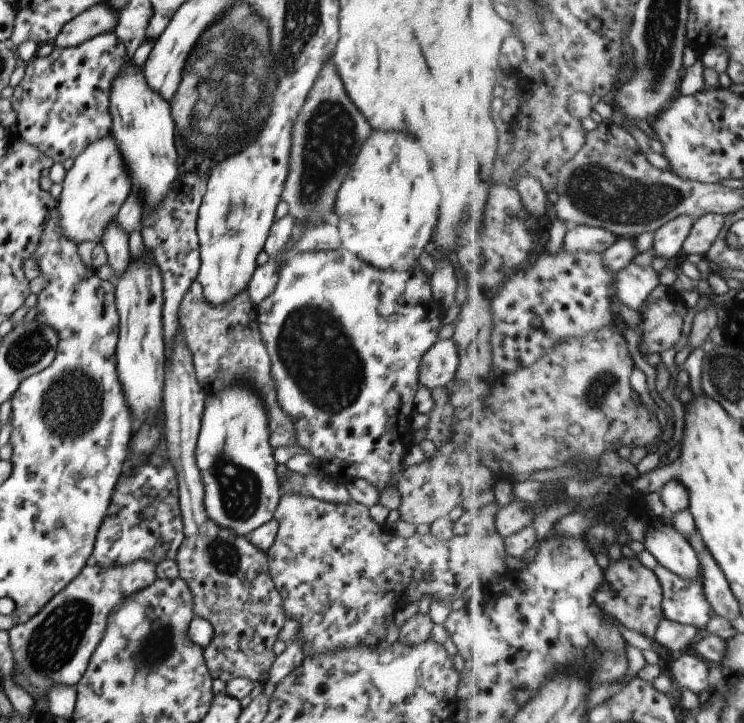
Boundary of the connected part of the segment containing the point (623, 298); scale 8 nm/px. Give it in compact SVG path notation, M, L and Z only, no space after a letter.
M635 263L618 273L617 280L620 282L620 301L639 312L648 296L661 285L660 271L655 266Z

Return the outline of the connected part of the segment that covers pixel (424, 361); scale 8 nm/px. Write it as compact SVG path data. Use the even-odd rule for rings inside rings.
M447 332L436 341L420 359L419 384L431 392L434 389L448 387L456 378L458 352L455 342Z

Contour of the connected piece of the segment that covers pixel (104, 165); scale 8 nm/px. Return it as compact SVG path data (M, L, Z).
M112 134L91 142L74 159L62 183L57 209L63 233L77 243L89 240L100 243L104 229L116 221L117 212L132 190L129 168Z

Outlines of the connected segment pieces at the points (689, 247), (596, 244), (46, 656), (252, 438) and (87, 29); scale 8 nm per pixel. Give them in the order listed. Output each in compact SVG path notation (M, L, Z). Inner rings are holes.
M710 213L700 217L696 221L688 240L685 242L684 252L687 255L690 253L708 256L714 243L721 238L726 221L727 216L718 213Z
M579 225L570 227L564 241L564 249L569 253L580 251L592 251L594 253L605 253L611 246L619 241L617 234L613 231L590 225Z
M139 560L111 567L101 567L89 561L80 574L58 591L38 614L9 630L10 648L15 662L13 672L18 667L44 700L50 685L62 683L76 686L105 633L109 614L117 609L124 598L146 588L156 579L157 565L152 561Z
M246 381L232 384L206 398L202 430L195 457L205 488L204 506L217 525L248 536L268 522L282 495L273 446L270 444L269 410L265 398Z
M106 2L88 7L62 27L52 45L61 50L78 46L95 36L112 33L118 22L118 12Z

